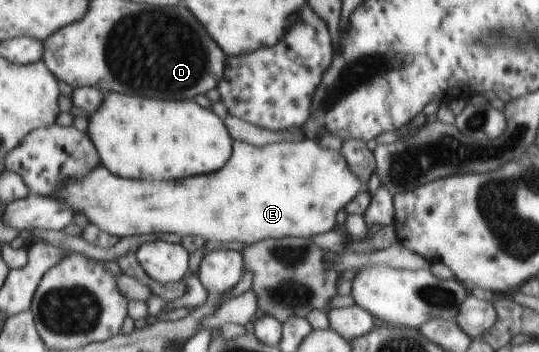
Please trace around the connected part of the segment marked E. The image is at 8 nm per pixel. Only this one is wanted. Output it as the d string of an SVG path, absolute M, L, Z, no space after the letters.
M306 139L300 143L274 143L266 147L252 147L238 141L238 145L234 145L233 149L234 153L230 153L228 165L224 164L226 169L202 177L188 177L186 181L152 183L152 181L122 179L112 175L102 165L90 171L82 179L76 179L69 171L65 187L49 197L65 201L66 205L74 209L76 215L83 214L85 218L90 219L90 224L96 223L101 230L112 233L114 237L170 233L181 238L194 236L203 238L204 241L216 243L241 241L244 245L248 245L265 240L264 237L310 239L314 235L326 233L334 227L336 211L340 211L346 203L353 201L357 193L368 191L367 181L354 177L340 150L324 149L318 145L317 139Z

